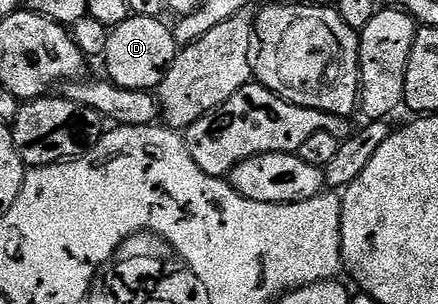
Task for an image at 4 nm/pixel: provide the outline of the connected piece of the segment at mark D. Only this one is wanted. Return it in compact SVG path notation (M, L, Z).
M131 16L124 20L124 24L113 27L108 36L108 48L104 59L105 77L120 88L157 91L180 49L177 40L174 39L173 29L169 25L166 27L164 23L162 18Z

